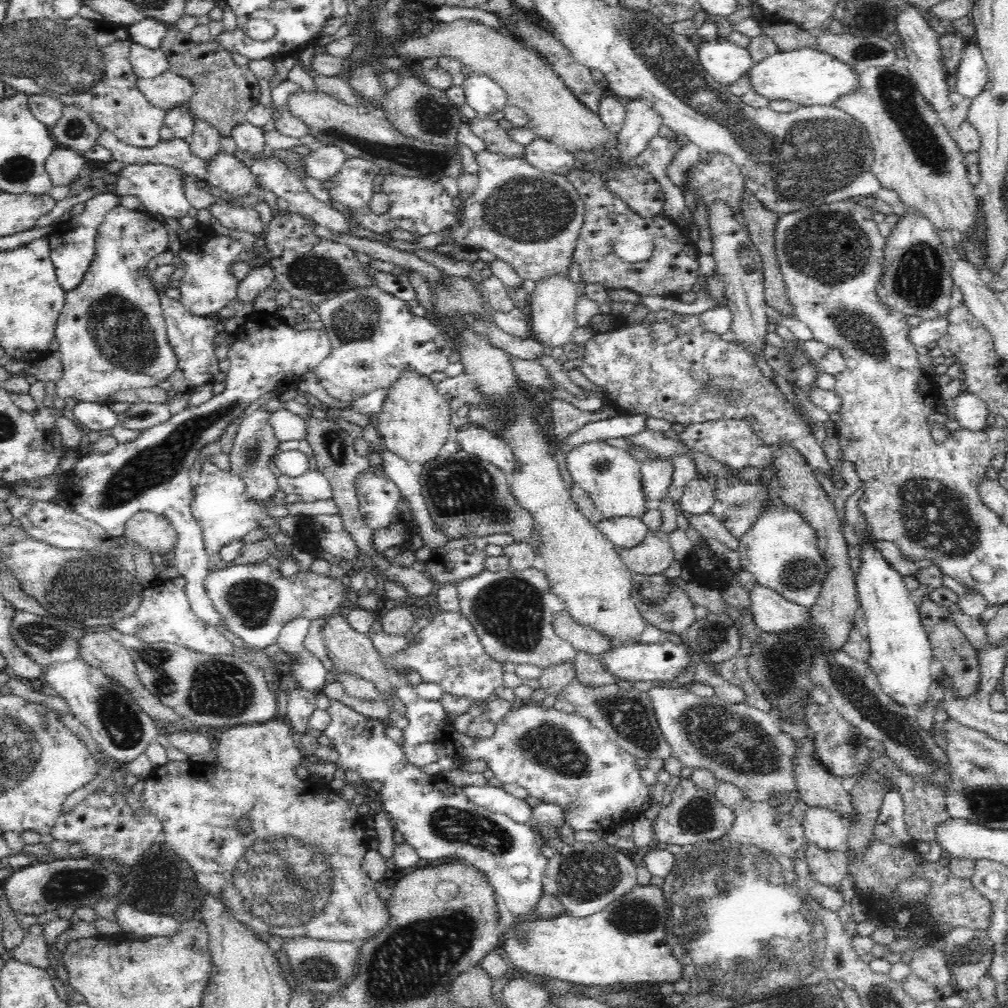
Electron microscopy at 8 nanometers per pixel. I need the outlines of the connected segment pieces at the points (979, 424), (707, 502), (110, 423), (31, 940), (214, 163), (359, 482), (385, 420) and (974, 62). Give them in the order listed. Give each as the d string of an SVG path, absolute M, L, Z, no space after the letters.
M964 390L955 398L955 407L951 410L951 417L958 421L960 429L980 433L988 429L987 418L989 411L986 404Z
M697 475L684 486L678 510L682 515L708 514L712 504L714 504L712 484L704 476Z
M77 402L74 416L92 431L110 431L119 424L119 416L105 402Z
M32 925L24 935L21 944L17 948L10 949L7 953L10 959L28 966L41 968L49 973L54 972L52 962L48 960L48 943L44 940L42 926Z
M221 150L207 166L206 182L222 192L242 198L255 190L252 172L234 155Z
M368 468L356 479L358 508L372 530L398 522L398 505L403 495L383 470Z
M406 371L390 388L390 395L375 422L377 433L384 440L385 450L408 464L416 462L424 466L438 457L447 438L453 434L452 410L446 399L438 395L436 384L430 378L412 371Z
M969 40L963 48L956 72L955 97L974 98L982 92L987 82L987 64L981 48L973 40Z

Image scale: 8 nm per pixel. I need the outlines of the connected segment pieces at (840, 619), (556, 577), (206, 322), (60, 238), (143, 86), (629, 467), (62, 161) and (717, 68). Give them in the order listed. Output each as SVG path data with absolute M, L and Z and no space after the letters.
M785 447L776 449L780 450L780 454L772 466L776 471L780 499L814 530L818 552L826 563L826 572L821 580L818 596L807 608L809 621L793 633L762 633L762 636L750 645L752 650L745 660L746 670L756 688L770 703L770 713L778 720L781 732L794 742L795 750L791 756L792 776L801 800L810 806L826 806L847 820L853 815L849 792L844 791L840 779L821 761L818 749L814 745L816 733L806 723L805 706L811 703L810 692L817 686L817 682L810 675L814 658L820 654L842 651L849 642L854 614L860 606L854 570L850 567L850 557L841 531L841 522L836 515L832 500L814 473L815 469L806 463L799 452Z
M521 414L521 416L514 418L514 422L510 422L511 426L503 431L505 441L520 459L520 470L512 477L510 489L511 493L517 497L519 504L532 514L536 529L542 535L542 546L538 546L539 556L544 559L544 571L552 583L552 589L566 601L566 610L580 625L594 628L620 643L638 638L647 622L631 599L632 575L622 564L615 551L616 547L608 542L596 530L595 525L590 524L590 521L578 511L578 506L572 501L570 491L564 485L558 463L550 454L549 447L552 442L547 440L541 426L534 423L527 414Z
M172 263L158 266L151 272L152 280L154 281L155 290L159 291L161 302L162 316L165 320L165 331L168 337L168 342L171 345L172 353L178 360L176 370L168 376L168 382L172 386L172 390L177 394L190 393L196 386L208 383L214 383L215 376L220 372L220 359L215 355L214 342L216 342L217 317L197 317L194 316L186 307L179 301L172 299L166 295L166 289L169 287L168 282L170 276L174 272Z
M101 193L84 201L82 213L74 215L67 221L53 224L47 241L50 249L50 260L55 268L56 280L62 290L67 292L82 282L84 273L94 258L98 227L102 224L106 213L120 204L120 197L110 193Z
M174 71L162 72L150 80L137 80L136 86L150 104L166 112L187 106L194 96L194 85Z
M604 442L584 444L566 456L566 464L572 480L578 483L586 492L587 498L595 503L596 511L604 520L616 517L641 518L655 507L655 504L647 500L644 487L642 487L641 464L627 449L615 448Z
M56 144L53 145L45 162L45 170L54 186L68 186L72 180L80 176L85 167L86 163L81 152Z
M722 37L703 40L698 44L698 53L706 72L726 87L736 84L754 65L746 48L740 48Z

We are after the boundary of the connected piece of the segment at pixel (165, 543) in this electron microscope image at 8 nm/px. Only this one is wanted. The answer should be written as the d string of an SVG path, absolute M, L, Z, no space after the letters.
M142 512L126 523L124 536L152 554L168 554L178 542L178 532L166 517Z

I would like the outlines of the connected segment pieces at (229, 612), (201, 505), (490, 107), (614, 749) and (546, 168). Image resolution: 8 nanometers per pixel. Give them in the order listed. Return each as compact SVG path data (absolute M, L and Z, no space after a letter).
M271 561L228 564L226 568L215 570L211 575L204 577L203 587L206 596L210 596L210 602L214 610L221 616L221 622L225 628L236 633L244 644L254 648L268 648L277 643L283 624L296 615L304 615L310 620L320 617L328 618L335 614L347 600L348 590L339 578L334 576L320 576L314 572L299 572L293 579L284 577L276 565Z
M202 460L202 470L198 484L194 486L194 498L190 502L194 518L202 527L205 550L216 554L222 547L226 547L260 524L264 519L267 508L256 505L246 491L244 479L235 472L222 470L212 461Z
M469 72L462 84L466 102L479 116L501 111L507 103L505 90L489 75Z
M394 672L391 684L405 706L408 726L404 731L404 752L409 765L422 768L426 764L438 762L442 758L453 758L456 762L484 760L500 782L516 784L526 788L527 793L544 804L553 804L562 809L566 824L572 830L596 830L597 834L613 831L619 823L634 822L642 813L642 806L650 800L650 785L640 775L636 757L614 744L606 734L598 730L589 720L578 713L562 712L545 708L540 702L528 700L518 702L500 720L495 722L495 731L490 738L477 739L467 733L460 733L453 721L442 717L439 700L428 701L416 691L416 686L406 681L408 672Z
M537 136L524 146L525 160L542 172L565 176L575 168L576 158L562 145Z

